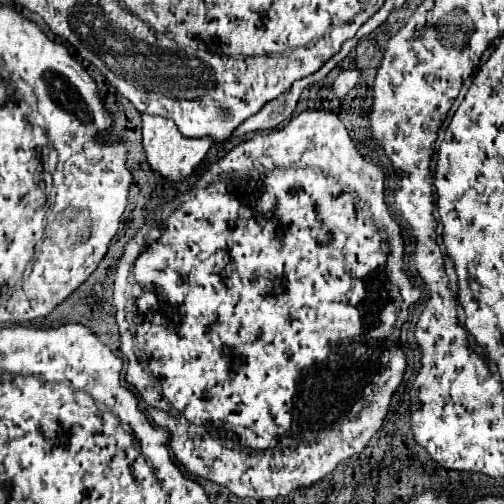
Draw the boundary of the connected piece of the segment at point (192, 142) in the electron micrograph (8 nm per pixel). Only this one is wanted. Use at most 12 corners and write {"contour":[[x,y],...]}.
{"contour":[[143,117],[147,163],[185,181],[211,139],[187,139],[165,117]]}

